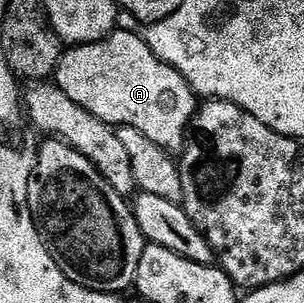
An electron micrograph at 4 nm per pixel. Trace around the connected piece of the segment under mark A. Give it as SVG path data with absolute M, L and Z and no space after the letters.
M117 28L94 44L65 49L54 75L54 84L107 126L138 128L142 136L154 140L169 152L184 149L184 139L198 109L198 96L190 84L170 64L163 62L144 43L139 33Z

